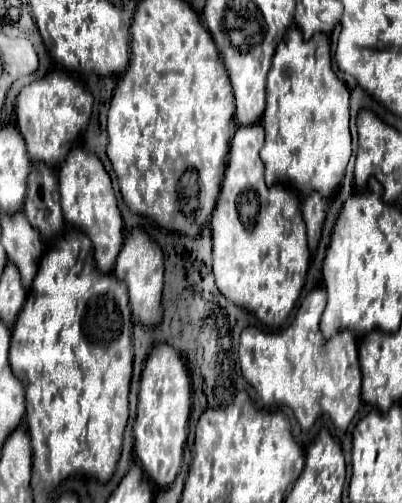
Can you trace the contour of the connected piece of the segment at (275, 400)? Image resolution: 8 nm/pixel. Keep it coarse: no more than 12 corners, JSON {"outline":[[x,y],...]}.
{"outline":[[315,288],[281,334],[247,328],[239,366],[303,432],[361,406],[353,334],[323,340]]}

